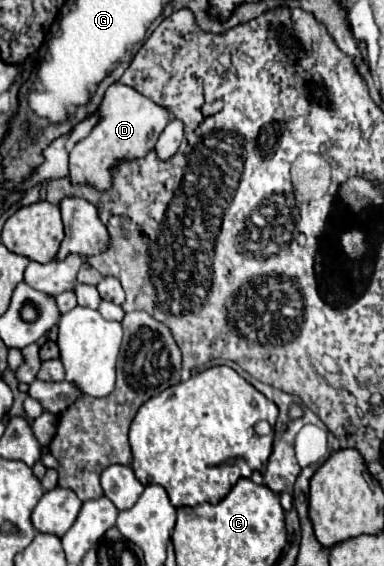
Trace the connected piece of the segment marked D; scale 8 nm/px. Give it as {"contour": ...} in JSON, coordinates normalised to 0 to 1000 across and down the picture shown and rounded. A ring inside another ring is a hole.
{"contour":[[[289,148],[273,163],[263,198],[258,198],[258,216],[237,230],[237,237],[216,247],[206,247],[190,265],[180,269],[180,311],[190,322],[232,322],[253,336],[279,336],[289,329],[289,311],[284,297],[299,290],[310,279],[352,279],[352,276],[378,276],[393,261],[404,261],[404,251],[435,216],[451,208],[451,201],[388,177],[383,170],[367,170],[357,159],[326,152],[326,148]]]}

